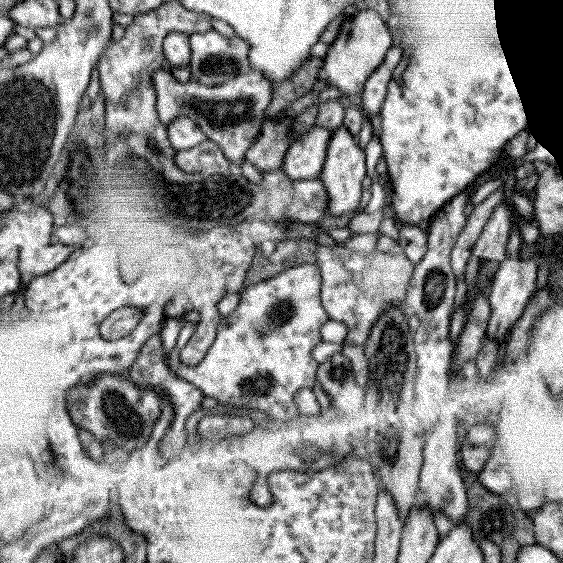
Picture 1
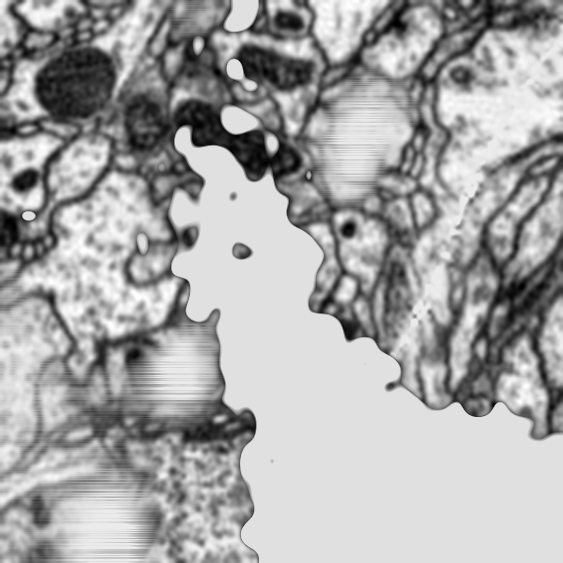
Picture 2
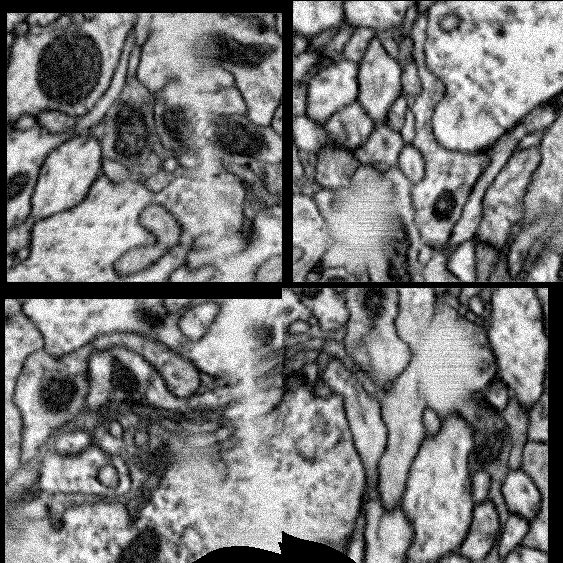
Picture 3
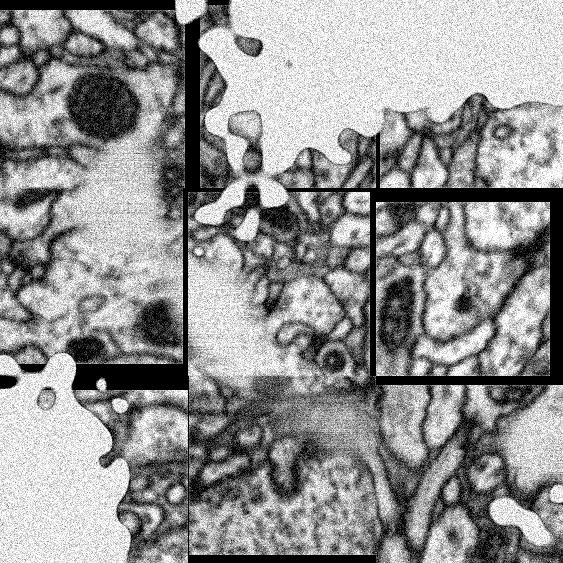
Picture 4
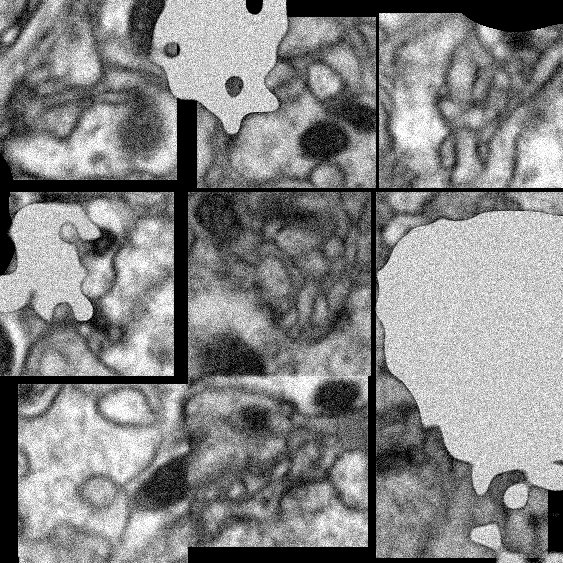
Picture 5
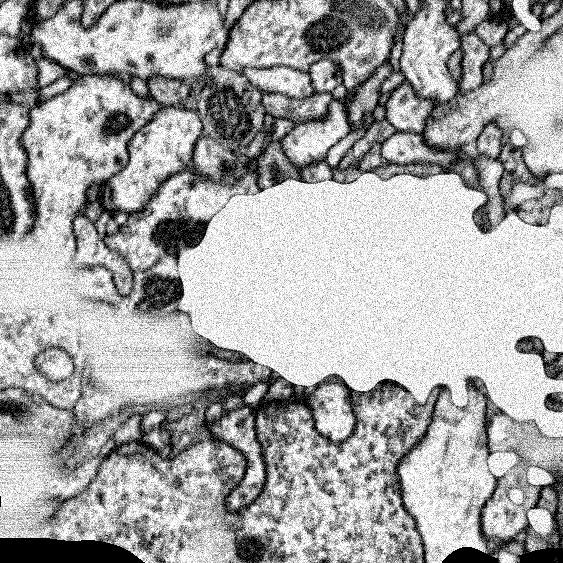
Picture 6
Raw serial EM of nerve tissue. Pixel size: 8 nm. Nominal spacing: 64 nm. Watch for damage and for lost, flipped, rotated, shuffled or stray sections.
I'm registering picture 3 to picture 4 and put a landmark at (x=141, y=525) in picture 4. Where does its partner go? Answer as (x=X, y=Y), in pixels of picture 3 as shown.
(x=119, y=477)

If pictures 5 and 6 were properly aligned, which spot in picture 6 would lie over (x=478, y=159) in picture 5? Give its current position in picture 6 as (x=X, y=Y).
(x=485, y=74)

